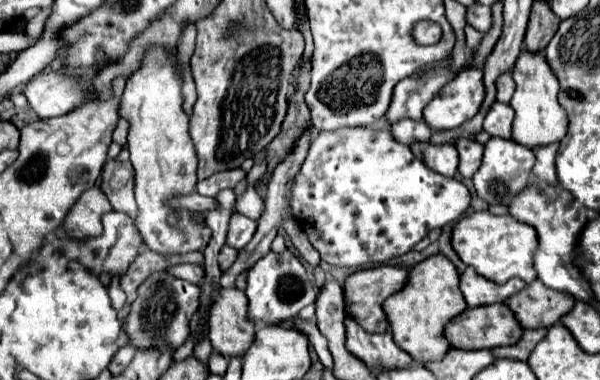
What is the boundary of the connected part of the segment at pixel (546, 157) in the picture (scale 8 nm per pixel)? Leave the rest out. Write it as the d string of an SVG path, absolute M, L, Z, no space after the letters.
M546 145L546 147L538 147L534 151L536 155L536 165L534 165L534 175L550 185L556 183L556 167L554 167L554 155L556 155L558 145Z

